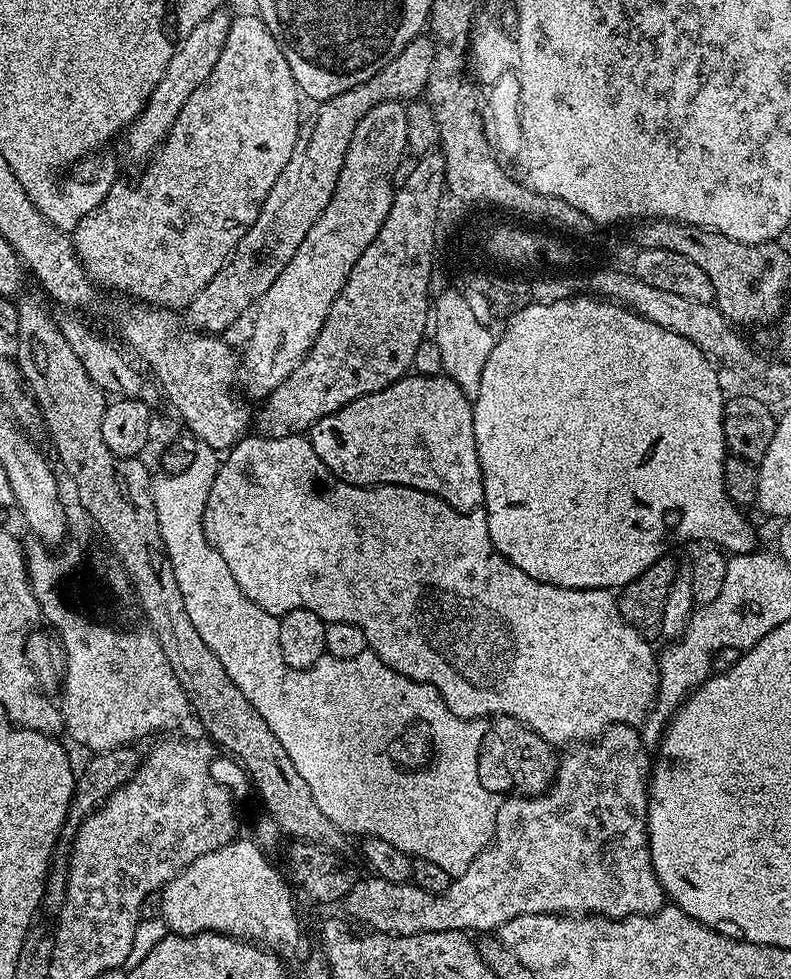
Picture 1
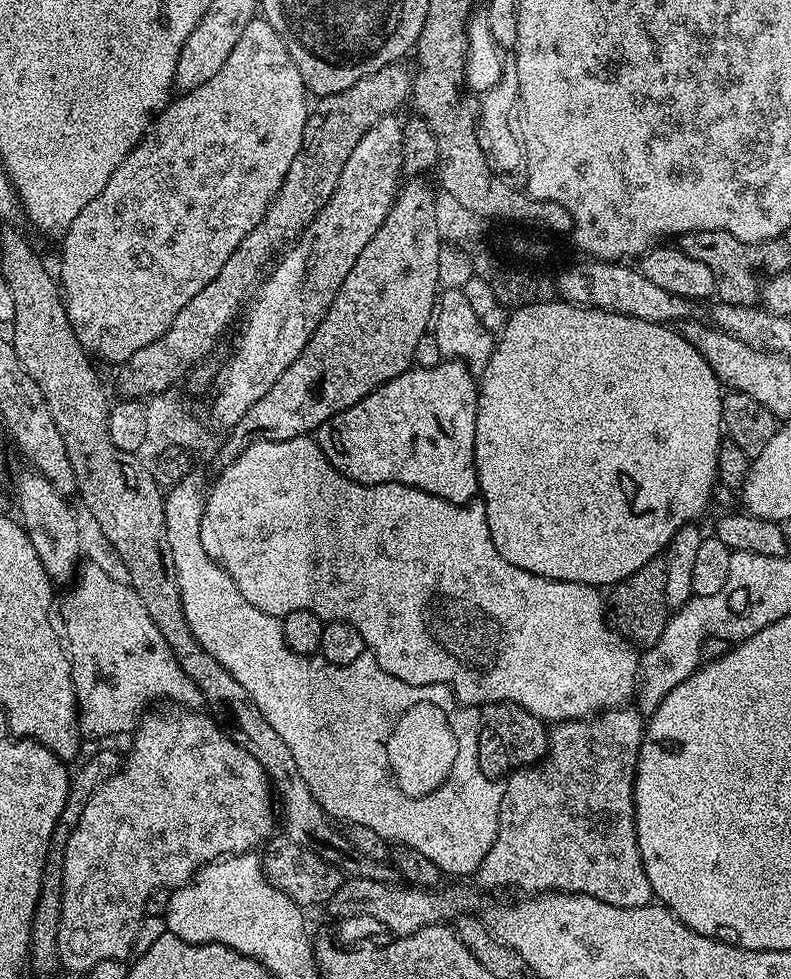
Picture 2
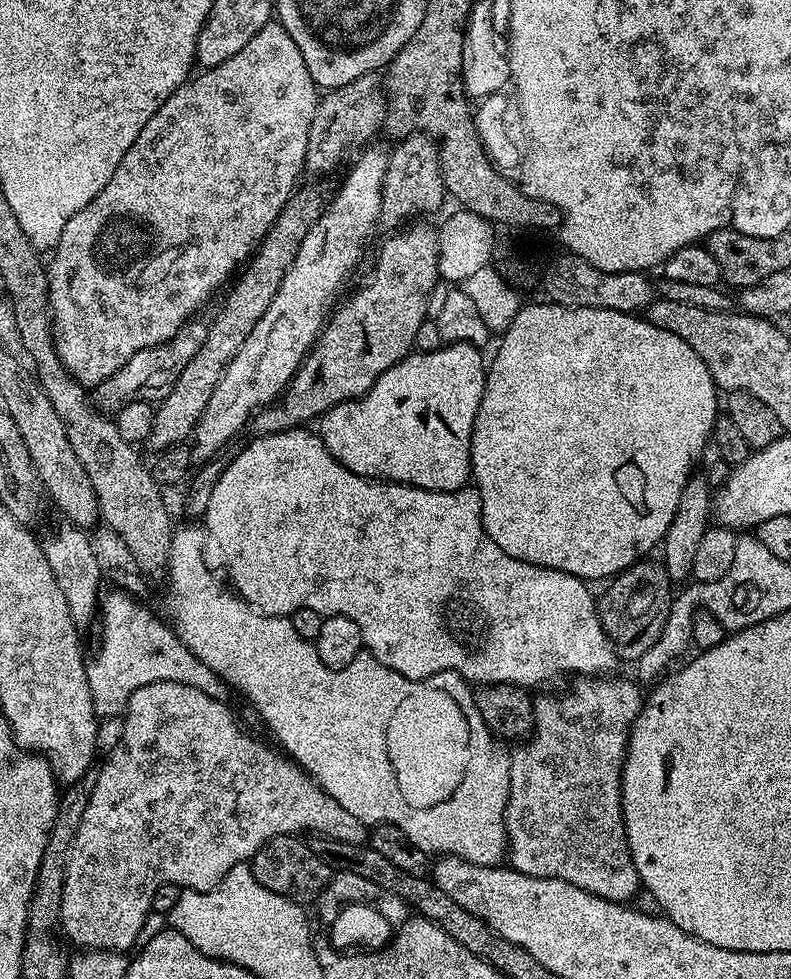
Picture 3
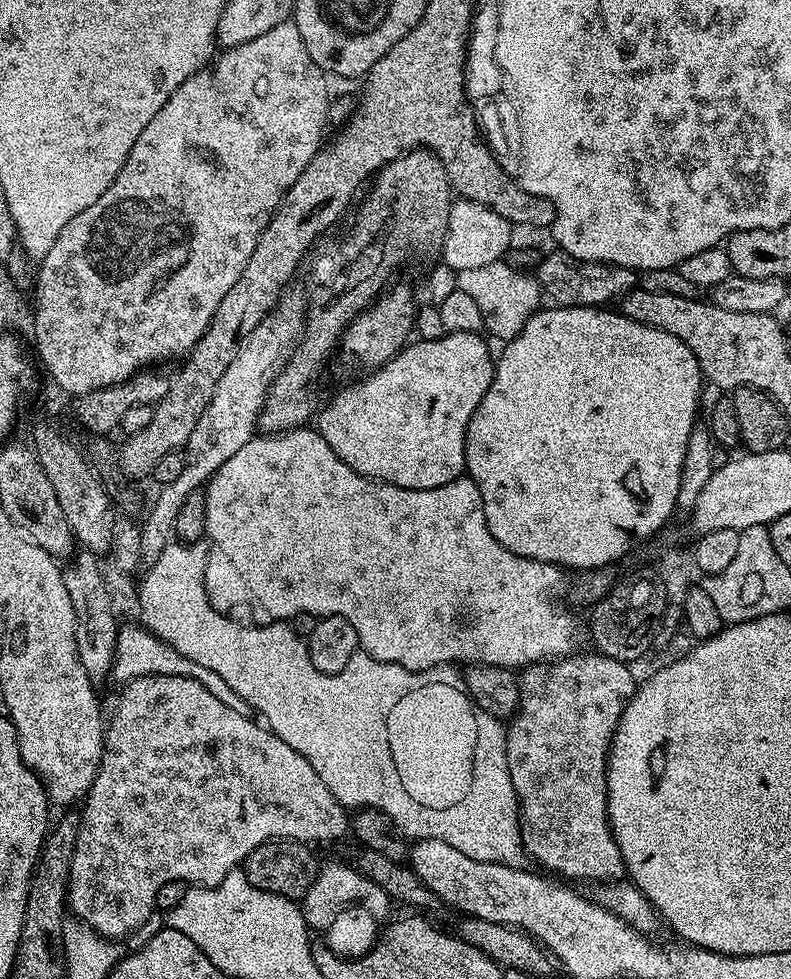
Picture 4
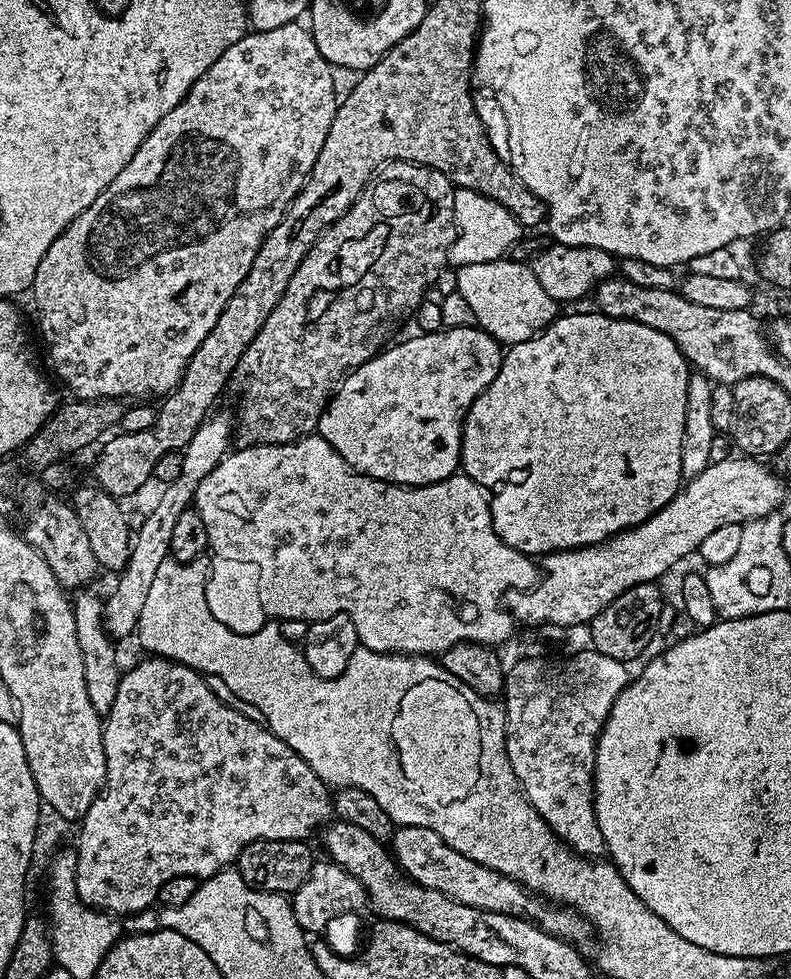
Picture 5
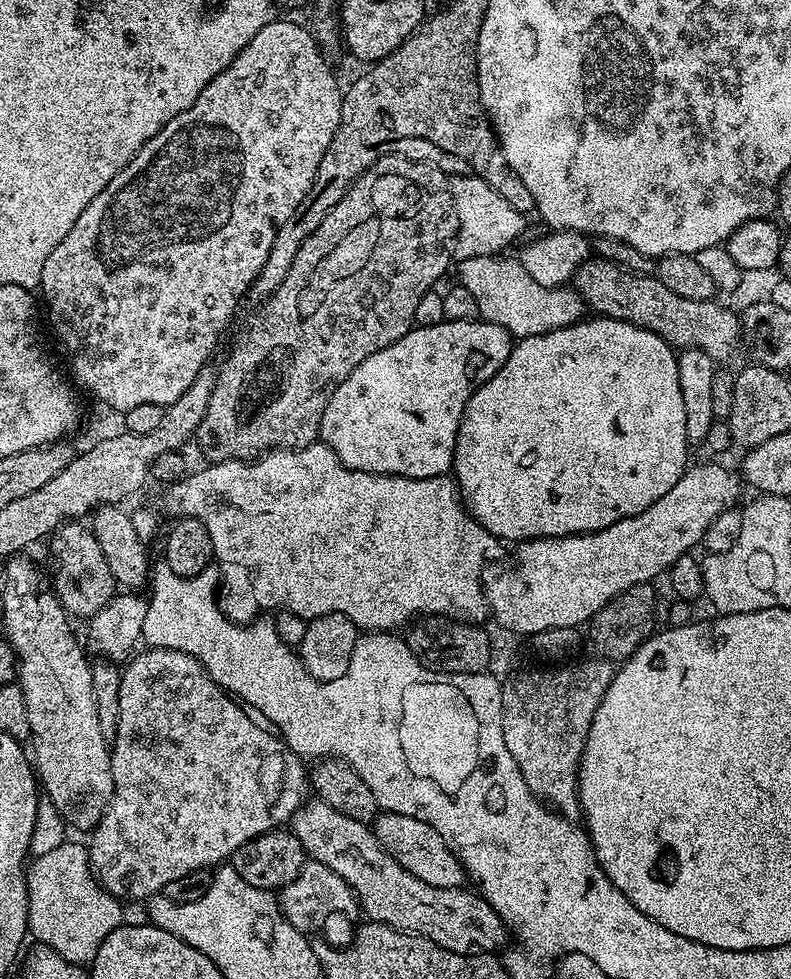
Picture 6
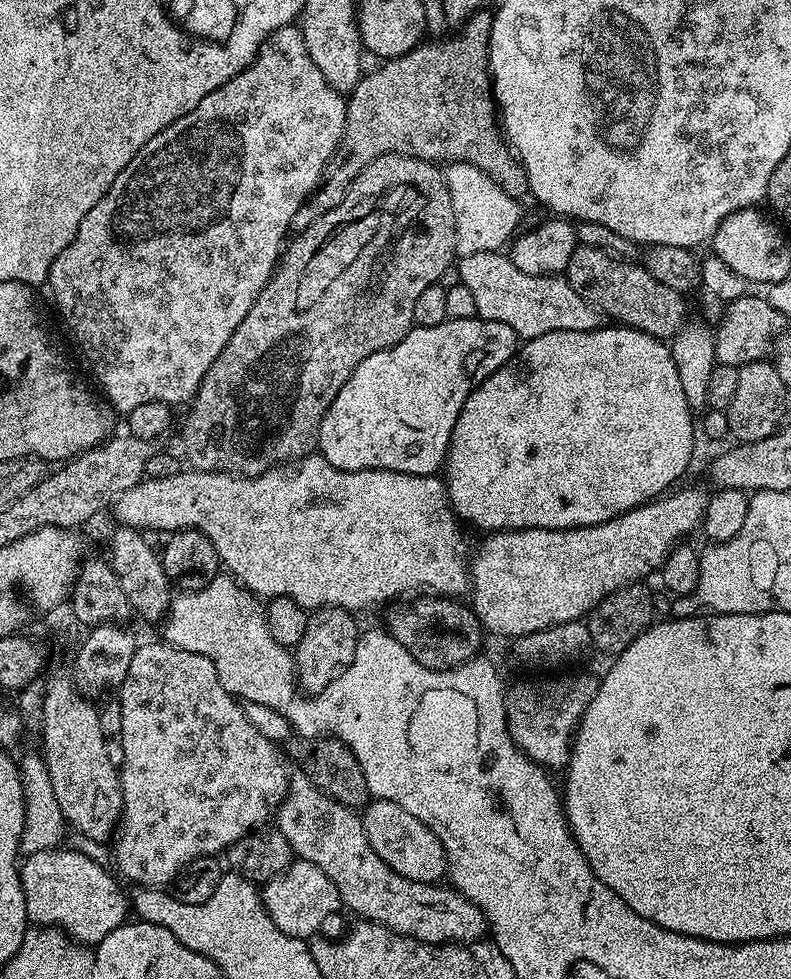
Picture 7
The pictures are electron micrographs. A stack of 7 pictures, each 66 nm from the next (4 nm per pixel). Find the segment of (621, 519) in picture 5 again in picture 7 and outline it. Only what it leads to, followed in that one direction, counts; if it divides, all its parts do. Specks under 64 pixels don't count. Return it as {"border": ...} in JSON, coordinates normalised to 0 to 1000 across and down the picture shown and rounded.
{"border":[[[760,333],[740,339],[705,337],[661,348],[652,361],[633,376],[625,378],[619,386],[609,389],[597,399],[594,407],[589,407],[589,415],[584,415],[579,431],[574,431],[566,466],[559,479],[559,489],[566,501],[571,522],[588,536],[617,539],[612,541],[618,544],[649,539],[740,539],[765,535],[785,523],[808,519],[820,511],[841,506],[856,493],[853,490],[869,480],[870,473],[875,470],[875,461],[880,458],[882,437],[881,434],[880,437],[875,434],[875,425],[877,418],[867,411],[867,402],[862,402],[862,390],[857,387],[857,374],[852,374],[850,356],[829,343],[809,339],[804,335]]]}

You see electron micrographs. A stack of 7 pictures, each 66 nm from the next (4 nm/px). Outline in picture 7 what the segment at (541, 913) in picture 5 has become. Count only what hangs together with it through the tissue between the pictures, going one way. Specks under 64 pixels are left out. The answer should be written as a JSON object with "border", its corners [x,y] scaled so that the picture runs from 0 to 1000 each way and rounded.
{"border":[[[472,816],[460,822],[458,837],[463,856],[468,856],[468,864],[473,864],[473,872],[478,872],[478,876],[483,876],[488,885],[513,897],[540,903],[550,903],[563,898],[566,873],[561,871],[559,860],[554,860],[551,853],[534,840],[528,840],[523,831],[508,827],[503,819]]]}

